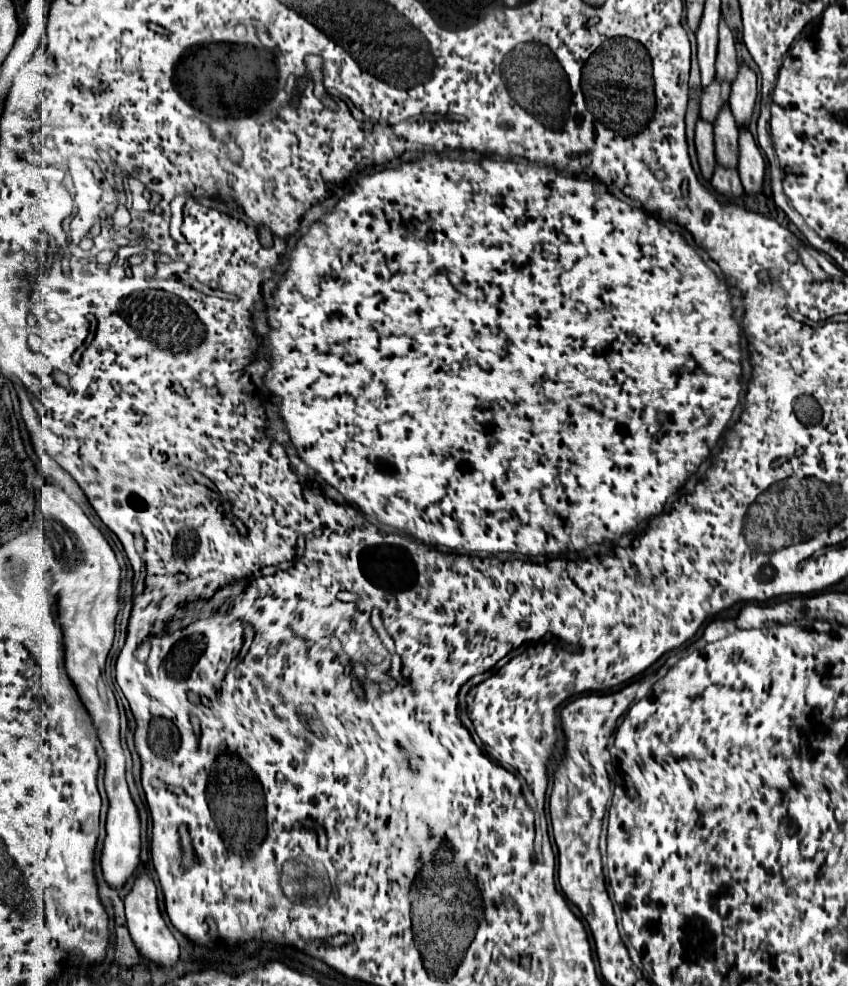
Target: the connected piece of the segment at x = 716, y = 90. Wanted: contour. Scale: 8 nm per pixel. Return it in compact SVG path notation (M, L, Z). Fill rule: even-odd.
M714 81L708 89L704 89L702 93L702 119L706 123L714 123L714 117L718 117L718 109L722 109L722 105L728 103L730 97L730 83L726 81Z

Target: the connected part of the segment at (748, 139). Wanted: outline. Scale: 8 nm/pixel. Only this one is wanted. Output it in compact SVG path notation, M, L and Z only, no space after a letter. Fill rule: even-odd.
M740 129L740 163L738 173L744 185L746 195L756 195L762 191L764 185L764 171L766 163L764 157L748 129Z

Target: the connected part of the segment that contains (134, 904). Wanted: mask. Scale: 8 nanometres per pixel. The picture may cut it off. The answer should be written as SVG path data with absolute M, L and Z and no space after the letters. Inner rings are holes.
M140 875L132 887L132 891L126 895L126 919L128 919L128 931L132 935L132 941L140 955L144 955L148 961L154 961L160 967L174 967L180 959L180 947L174 935L170 933L166 921L160 915L158 909L158 893L156 885L148 875Z

